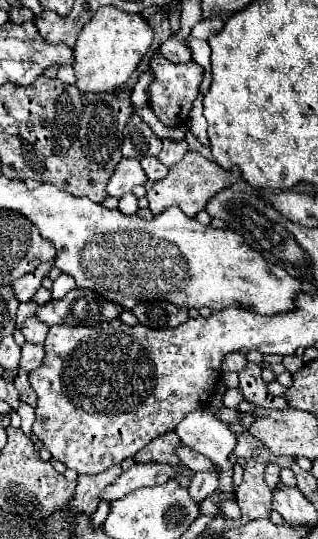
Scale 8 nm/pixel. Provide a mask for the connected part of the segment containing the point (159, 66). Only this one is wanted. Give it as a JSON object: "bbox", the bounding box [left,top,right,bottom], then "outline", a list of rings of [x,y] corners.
{"bbox":[149,56,203,126],"outline":[[[155,56],[151,60],[151,70],[155,72],[155,80],[149,86],[149,106],[153,108],[155,116],[165,124],[165,126],[185,126],[189,122],[189,112],[193,106],[193,100],[199,94],[199,84],[203,80],[203,68],[197,62],[189,64],[173,64],[165,60],[163,56]]]}

